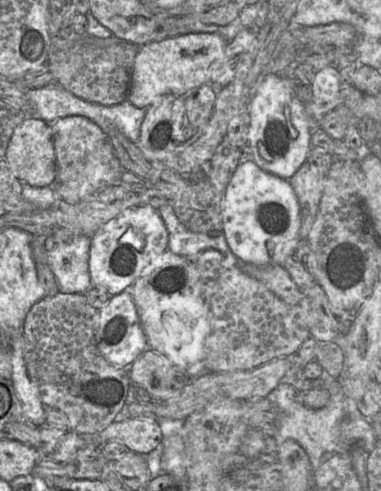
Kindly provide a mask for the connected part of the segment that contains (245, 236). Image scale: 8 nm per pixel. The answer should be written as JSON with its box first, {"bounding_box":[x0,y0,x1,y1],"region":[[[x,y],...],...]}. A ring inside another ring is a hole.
{"bounding_box":[222,158,300,266],"region":[[[252,158],[241,161],[222,199],[222,234],[233,254],[254,266],[283,265],[300,240],[300,226],[300,205],[290,181],[261,169]]]}

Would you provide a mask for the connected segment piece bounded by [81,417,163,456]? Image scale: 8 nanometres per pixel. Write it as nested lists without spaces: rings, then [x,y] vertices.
[[[134,417],[115,421],[94,436],[81,436],[84,445],[101,447],[110,440],[126,445],[128,450],[148,455],[163,442],[163,433],[156,418]]]

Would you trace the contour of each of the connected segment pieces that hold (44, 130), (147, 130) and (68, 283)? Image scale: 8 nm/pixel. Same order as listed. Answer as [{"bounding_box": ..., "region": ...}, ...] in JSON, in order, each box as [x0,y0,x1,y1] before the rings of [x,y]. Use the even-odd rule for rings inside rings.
[{"bounding_box":[4,116,56,187],"region":[[[28,116],[18,125],[9,141],[4,157],[12,177],[34,187],[53,187],[56,180],[56,158],[50,124]]]},{"bounding_box":[137,94,185,161],"region":[[[163,94],[145,108],[137,145],[148,160],[164,161],[180,143],[185,119],[181,95]]]},{"bounding_box":[47,235,93,294],"region":[[[76,235],[69,241],[57,243],[57,245],[48,252],[47,264],[55,276],[60,292],[86,294],[93,286],[89,274],[89,249],[90,236]]]}]

